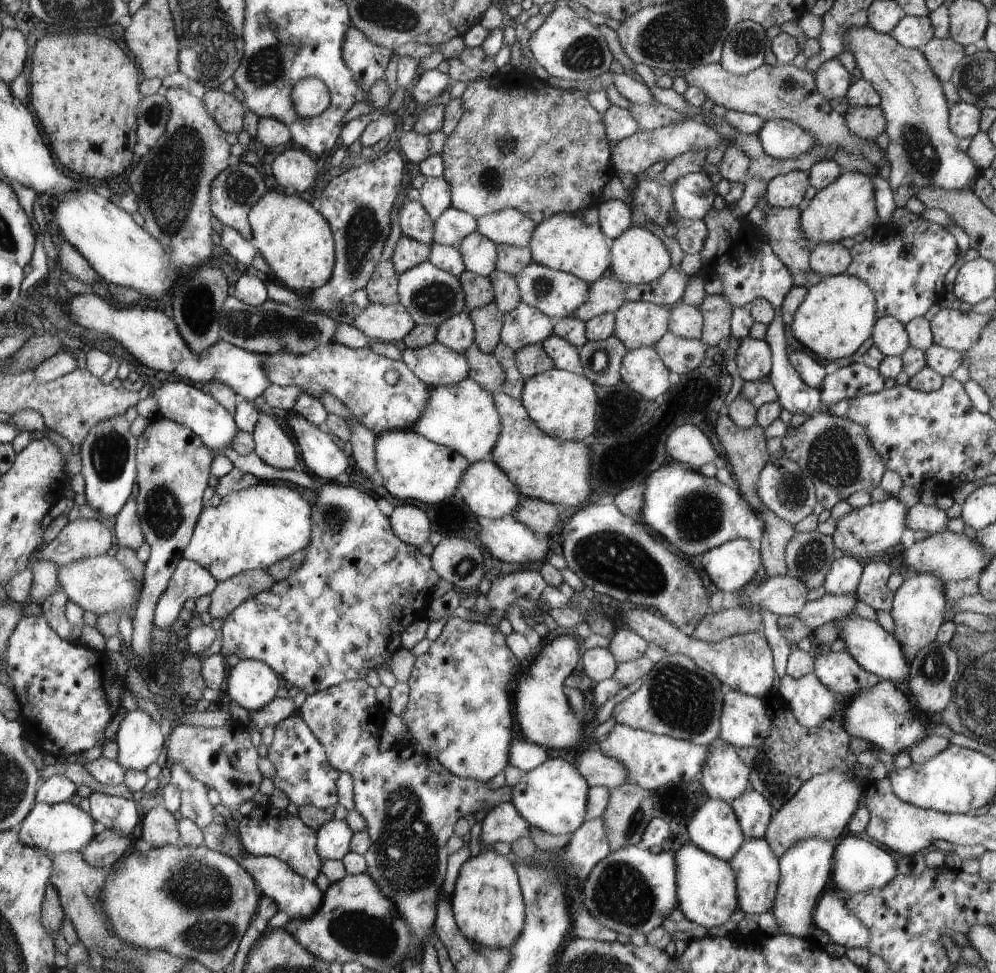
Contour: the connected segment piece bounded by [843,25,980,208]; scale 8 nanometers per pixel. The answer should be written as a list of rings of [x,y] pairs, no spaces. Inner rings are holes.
[[[848,27],[843,34],[846,52],[852,52],[862,79],[869,81],[880,94],[883,102],[879,107],[887,119],[886,134],[889,143],[886,149],[887,160],[891,166],[888,184],[892,187],[897,208],[905,206],[907,200],[922,187],[942,187],[945,189],[971,189],[971,184],[980,176],[976,165],[970,157],[958,150],[959,138],[951,131],[950,110],[942,90],[942,81],[932,72],[927,57],[919,49],[909,49],[901,45],[889,33],[879,33],[876,29],[865,27]]]

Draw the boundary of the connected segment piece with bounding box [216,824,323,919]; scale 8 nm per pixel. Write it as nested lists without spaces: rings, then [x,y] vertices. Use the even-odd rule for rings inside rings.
[[[228,824],[223,844],[216,851],[223,852],[225,855],[232,857],[234,860],[239,861],[245,869],[248,869],[248,872],[251,872],[252,876],[255,877],[256,884],[260,885],[260,892],[263,892],[264,896],[267,895],[268,898],[272,898],[276,903],[277,910],[282,910],[290,919],[312,916],[314,912],[322,907],[323,892],[318,889],[314,881],[300,876],[286,861],[270,855],[253,855],[250,851],[247,851],[233,826]]]

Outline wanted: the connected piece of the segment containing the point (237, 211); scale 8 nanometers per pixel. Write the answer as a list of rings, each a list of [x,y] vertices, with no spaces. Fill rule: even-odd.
[[[245,162],[227,166],[220,172],[216,184],[211,184],[212,212],[215,212],[216,218],[224,225],[235,228],[246,240],[250,240],[254,234],[250,225],[250,210],[259,202],[264,192],[264,178],[254,166],[248,166]]]

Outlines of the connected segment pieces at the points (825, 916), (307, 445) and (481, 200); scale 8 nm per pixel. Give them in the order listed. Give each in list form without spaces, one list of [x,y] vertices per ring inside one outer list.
[[[825,892],[815,910],[815,923],[829,936],[830,943],[840,944],[844,948],[867,948],[871,932],[867,925],[853,915],[840,898]]]
[[[298,414],[288,417],[288,425],[303,453],[306,470],[314,476],[331,482],[348,468],[346,454],[334,444],[326,430],[322,432],[318,425],[314,426],[314,423]]]
[[[498,74],[494,79],[482,78],[469,82],[462,98],[465,102],[462,118],[458,121],[456,128],[447,135],[441,154],[445,164],[443,177],[450,185],[452,207],[471,214],[475,219],[504,209],[516,209],[527,217],[531,217],[538,224],[559,213],[572,214],[584,211],[588,207],[598,206],[598,202],[602,202],[602,188],[614,174],[613,164],[610,164],[610,144],[606,140],[607,134],[604,134],[603,116],[590,106],[584,91],[572,92],[571,90],[558,90],[558,88],[554,90],[552,86],[548,86],[548,83],[538,80],[538,78],[528,80],[524,84],[514,84],[507,82]]]

